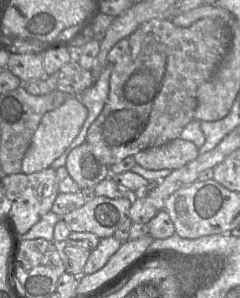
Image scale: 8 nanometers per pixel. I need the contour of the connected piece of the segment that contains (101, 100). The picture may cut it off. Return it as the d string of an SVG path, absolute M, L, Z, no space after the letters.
M107 59L106 66L101 70L101 72L99 72L99 75L97 76L97 79L95 80L93 85L90 88L83 91L81 94L77 95L78 99L87 108L88 115L80 133L75 138L75 140L64 151L64 153L59 158L54 160L51 164L51 167L55 171L62 166L66 166L67 157L72 149L86 142L89 127L101 113L107 101L109 94L109 80L112 67L113 64L109 64Z

